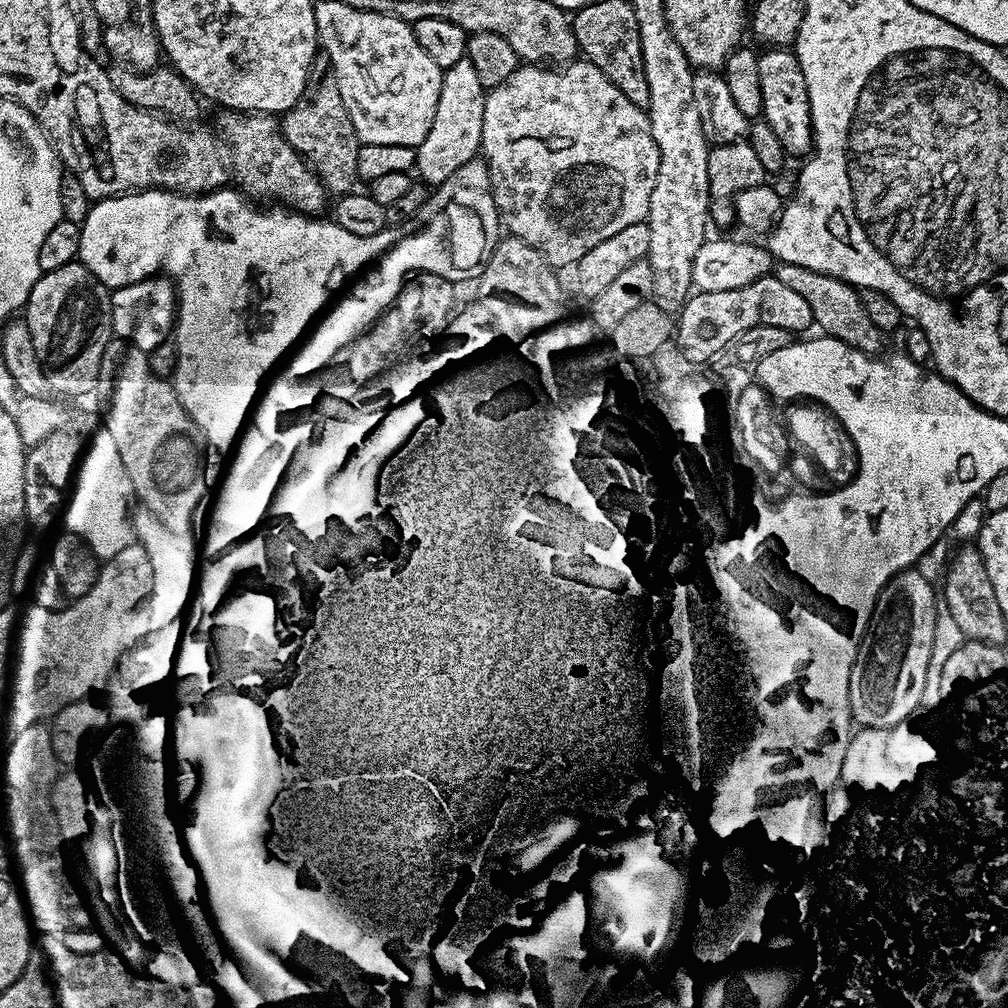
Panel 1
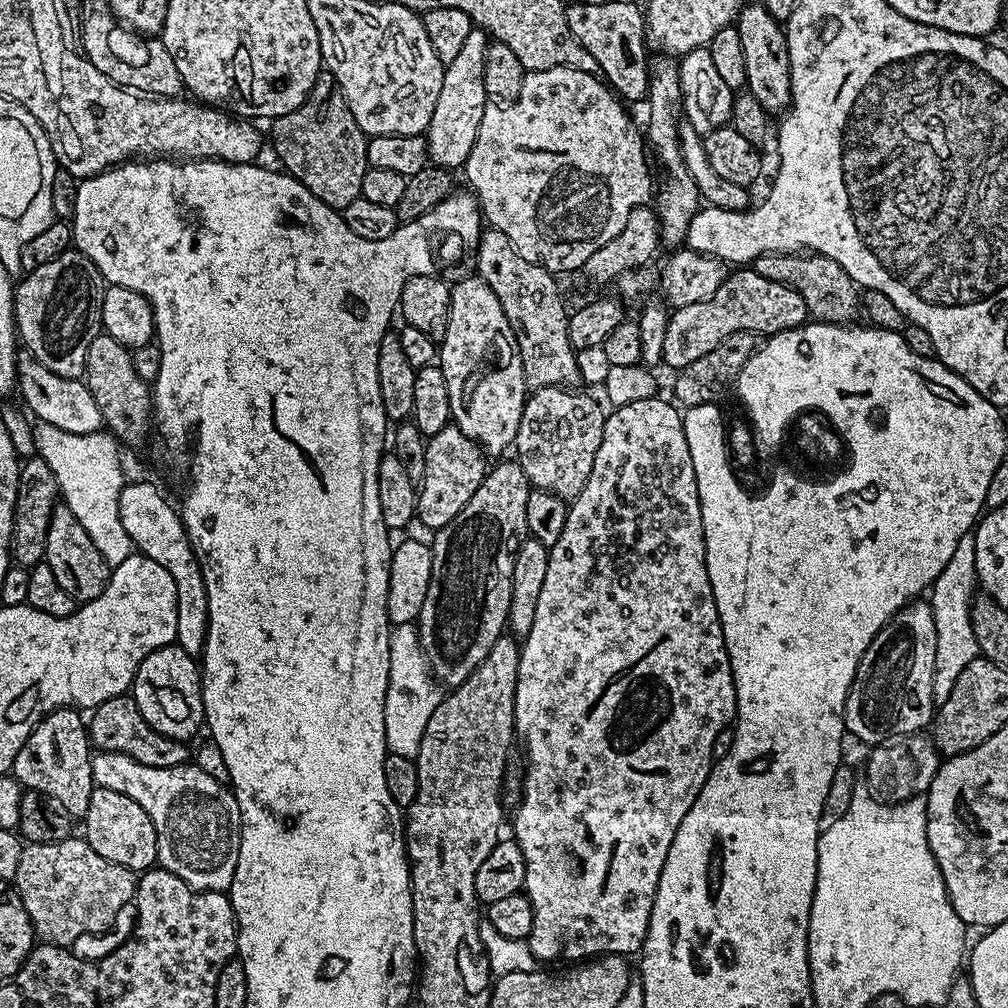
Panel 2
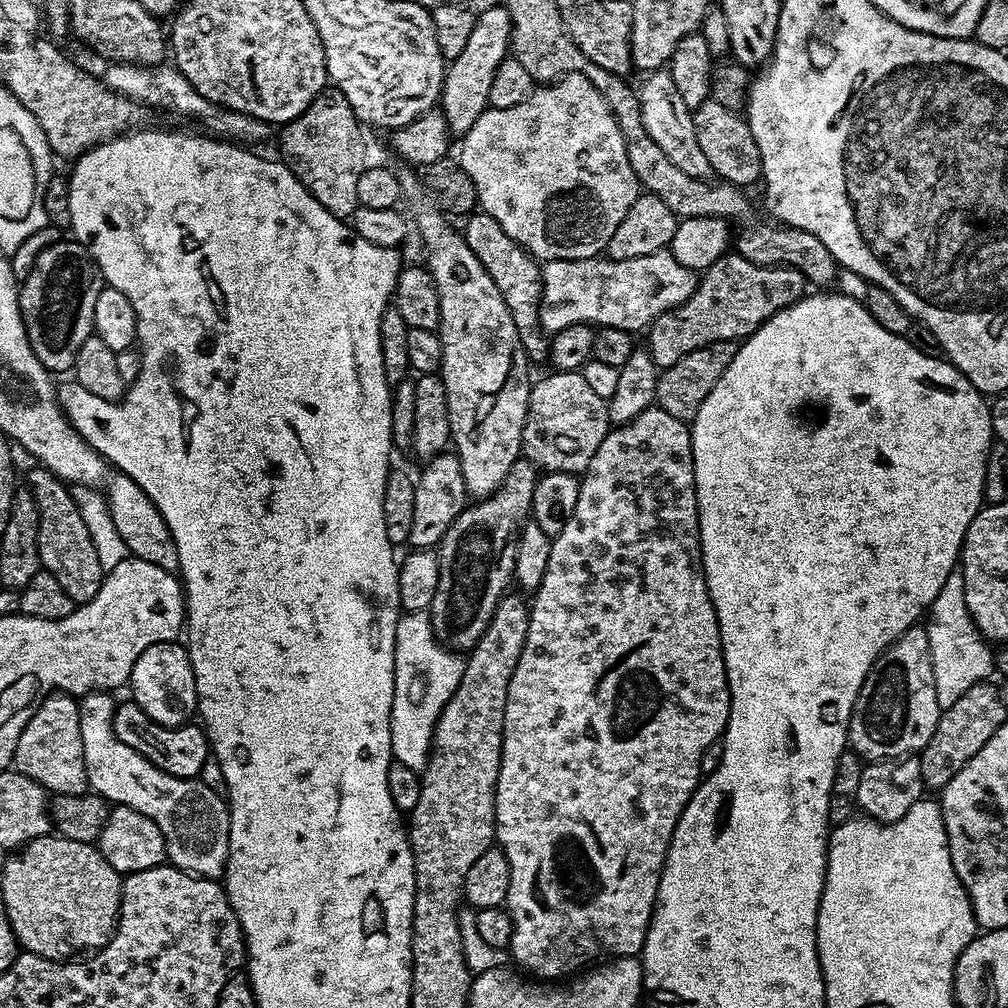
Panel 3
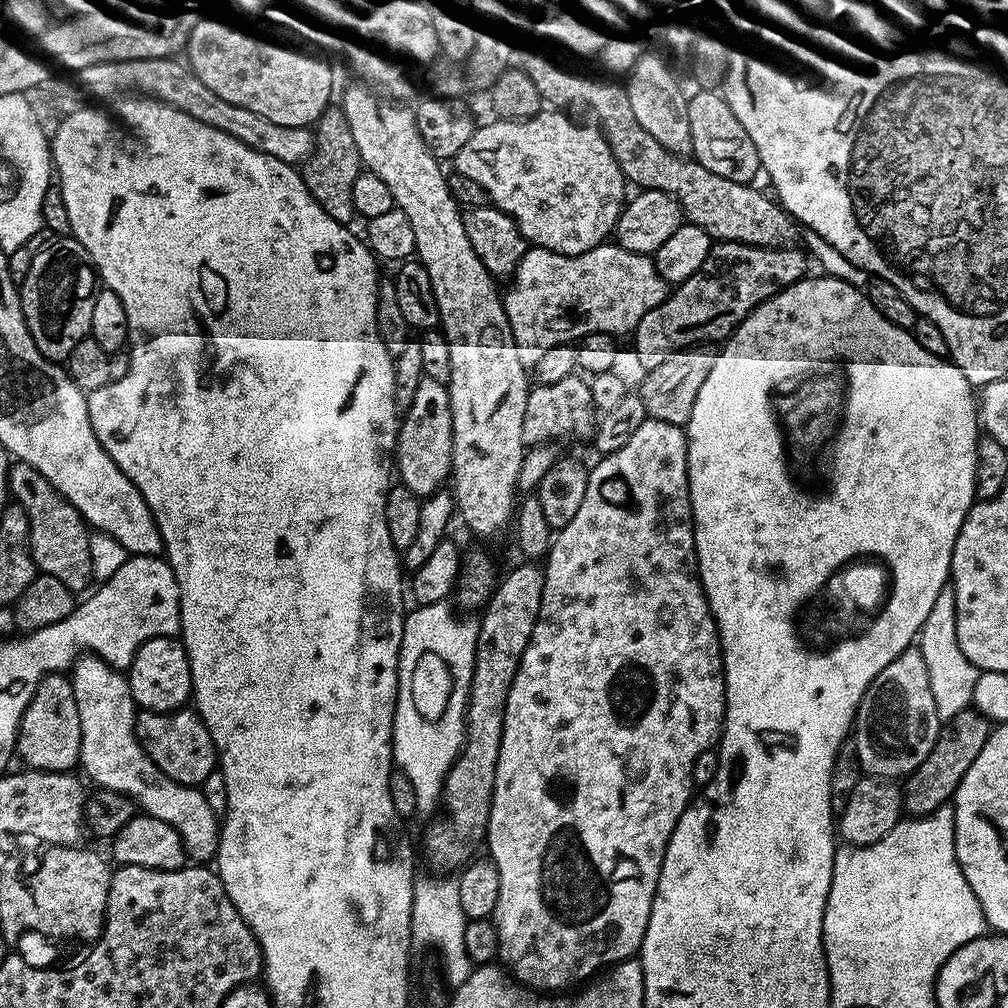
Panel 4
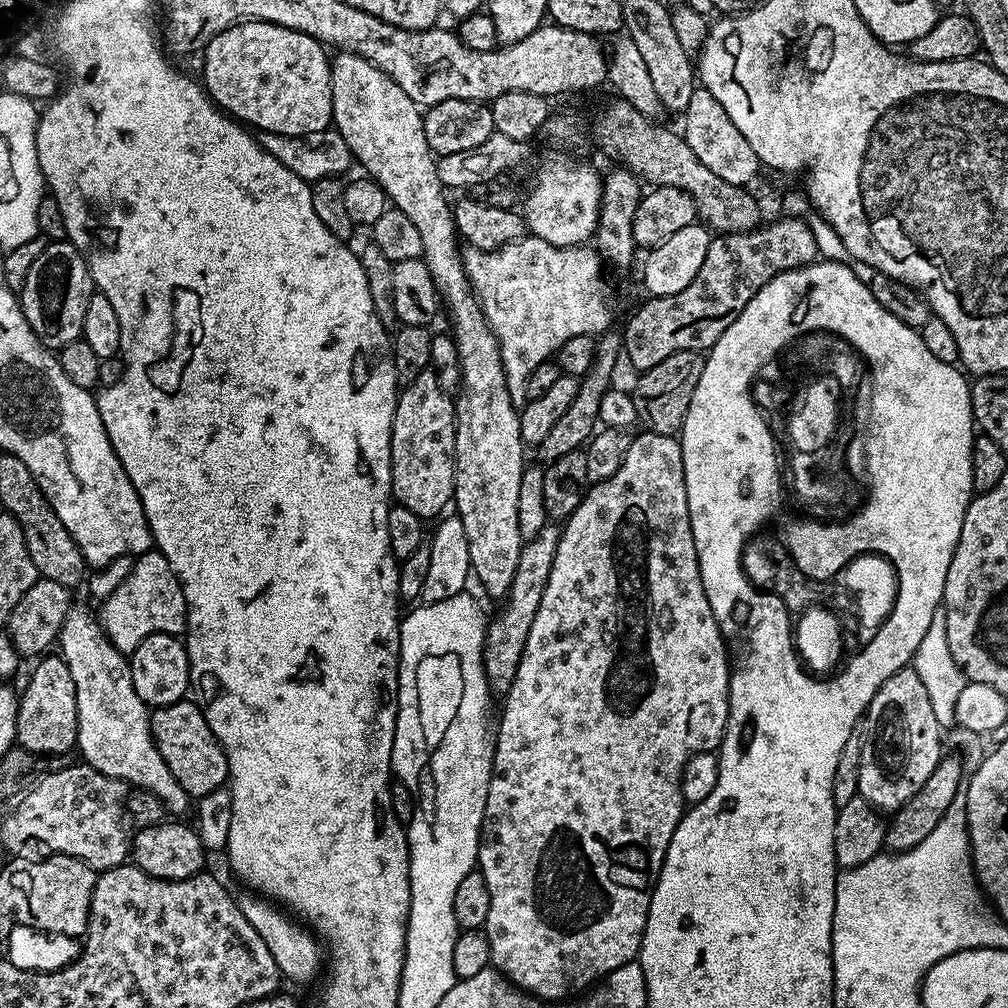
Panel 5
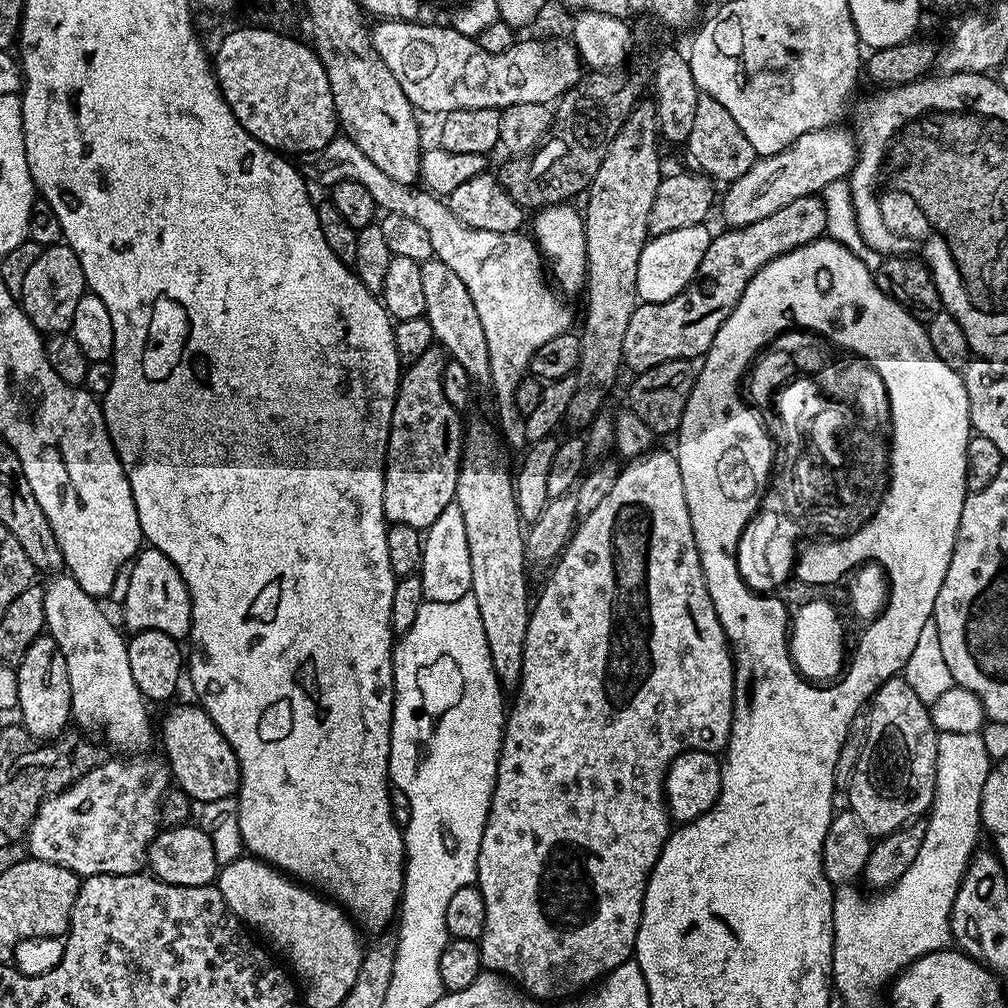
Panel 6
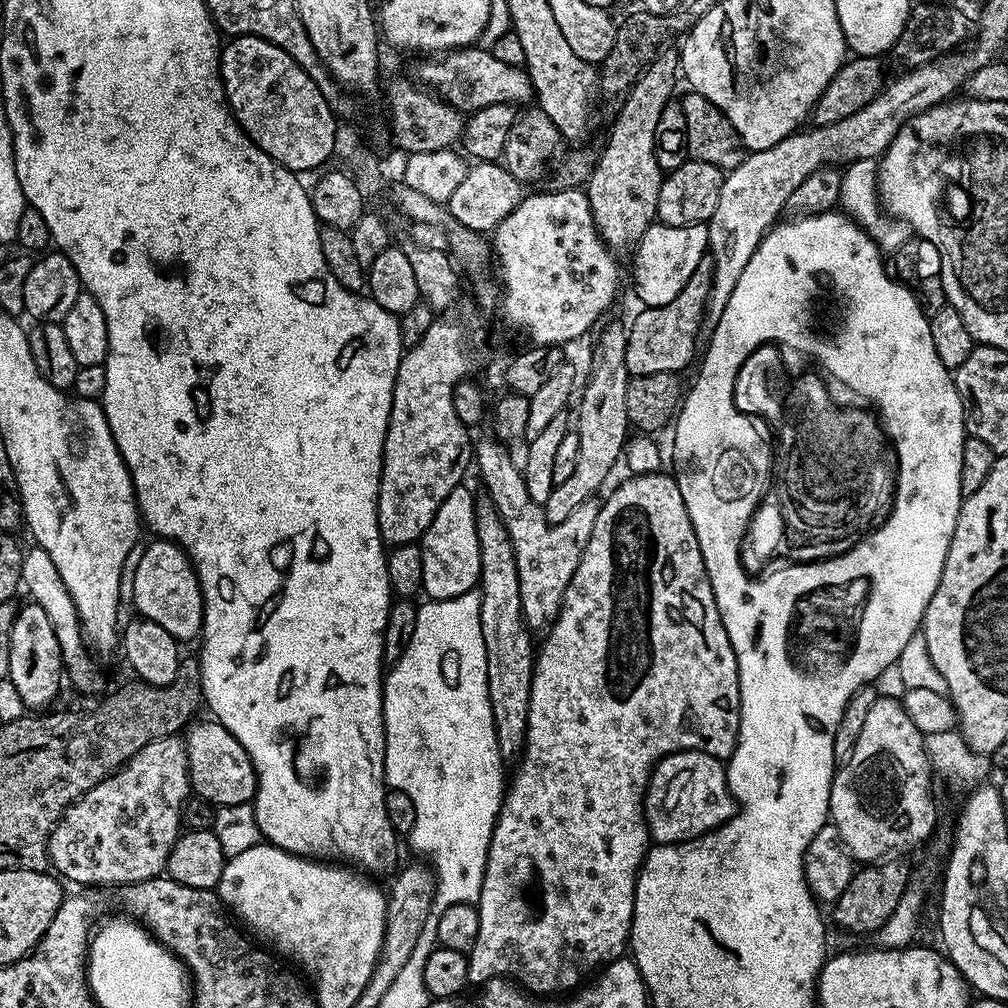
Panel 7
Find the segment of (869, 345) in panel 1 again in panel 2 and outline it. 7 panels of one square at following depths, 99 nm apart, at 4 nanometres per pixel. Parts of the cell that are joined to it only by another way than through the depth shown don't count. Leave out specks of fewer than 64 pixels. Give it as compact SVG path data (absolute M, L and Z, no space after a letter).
M768 252L754 261L754 270L762 274L762 278L770 278L798 290L813 321L822 324L852 324L855 316L861 315L861 289L850 278L850 274L846 274L846 270L834 262L834 258L823 256L821 252Z

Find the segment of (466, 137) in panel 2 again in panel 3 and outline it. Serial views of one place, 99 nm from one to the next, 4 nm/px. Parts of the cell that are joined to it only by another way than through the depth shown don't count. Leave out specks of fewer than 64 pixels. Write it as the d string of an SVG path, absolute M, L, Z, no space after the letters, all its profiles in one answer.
M486 8L477 15L476 25L466 41L462 54L447 65L444 73L444 85L440 91L438 107L443 112L450 130L454 134L463 134L478 122L485 108L489 107L490 86L498 66L509 59L512 42L512 23L505 8Z

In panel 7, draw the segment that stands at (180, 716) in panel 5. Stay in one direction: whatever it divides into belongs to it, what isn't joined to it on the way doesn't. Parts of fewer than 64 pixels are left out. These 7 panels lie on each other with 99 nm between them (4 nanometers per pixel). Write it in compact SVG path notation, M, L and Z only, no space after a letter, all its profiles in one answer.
M215 718L207 719L197 719L189 724L182 736L188 755L188 783L191 791L204 800L210 801L214 806L238 806L255 801L256 767L252 764L250 754L242 750L242 742L238 742L238 738L234 738L234 734L226 730L226 726L219 724Z

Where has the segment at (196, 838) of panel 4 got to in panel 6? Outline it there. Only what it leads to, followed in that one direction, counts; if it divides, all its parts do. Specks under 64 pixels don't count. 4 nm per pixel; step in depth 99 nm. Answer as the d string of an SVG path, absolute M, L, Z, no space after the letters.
M56 574L51 577L49 584L43 585L44 605L46 618L44 626L47 635L58 642L62 650L62 658L66 658L66 674L70 674L70 694L72 695L72 720L75 721L85 733L92 731L104 735L103 743L109 749L117 748L120 754L144 754L154 744L154 724L148 721L148 708L143 694L134 682L134 674L130 674L130 654L128 653L128 640L125 633L112 625L112 620L100 609L101 601L97 597L86 594L82 586L67 574Z

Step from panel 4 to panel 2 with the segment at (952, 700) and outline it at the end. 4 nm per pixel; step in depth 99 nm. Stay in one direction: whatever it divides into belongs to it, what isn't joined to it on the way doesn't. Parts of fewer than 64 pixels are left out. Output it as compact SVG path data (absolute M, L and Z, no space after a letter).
M969 534L960 539L954 554L950 554L950 560L942 566L941 573L933 581L930 589L930 603L936 623L935 674L932 679L932 701L935 705L951 699L956 680L967 671L973 660L979 657L970 607L974 599L972 587L977 587L977 584L976 537Z

